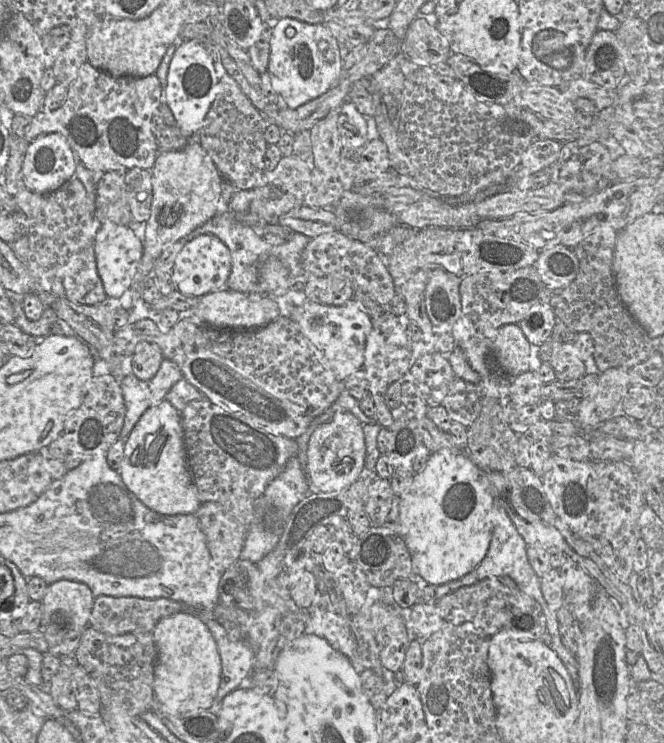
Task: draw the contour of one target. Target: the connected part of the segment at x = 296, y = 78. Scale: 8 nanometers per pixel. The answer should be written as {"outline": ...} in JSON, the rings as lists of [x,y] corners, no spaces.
{"outline":[[[282,18],[275,23],[267,72],[282,100],[282,107],[295,110],[325,94],[339,81],[342,63],[338,42],[323,24],[309,24],[292,18]]]}

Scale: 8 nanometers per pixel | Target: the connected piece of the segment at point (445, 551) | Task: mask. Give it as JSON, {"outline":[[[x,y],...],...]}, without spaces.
{"outline":[[[443,448],[431,453],[424,468],[421,471],[414,473],[412,483],[404,491],[404,493],[397,498],[399,498],[399,535],[404,540],[411,555],[414,573],[422,578],[426,583],[433,586],[439,586],[458,580],[473,571],[482,562],[492,539],[492,515],[490,510],[494,503],[494,496],[492,495],[492,489],[485,477],[484,471],[473,463],[464,449],[449,450],[447,448]]]}

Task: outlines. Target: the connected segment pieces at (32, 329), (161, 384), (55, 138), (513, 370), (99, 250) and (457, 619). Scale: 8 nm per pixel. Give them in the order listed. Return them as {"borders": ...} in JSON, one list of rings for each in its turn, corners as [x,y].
{"borders":[[[[7,292],[8,296],[13,299],[13,306],[15,311],[14,324],[18,326],[23,332],[29,334],[36,339],[41,339],[46,335],[52,333],[57,328],[57,316],[55,312],[50,308],[46,307],[42,317],[37,321],[29,320],[23,311],[22,297],[21,295],[15,295],[13,292]]],[[[163,359],[156,375],[150,380],[140,380],[133,373],[119,378],[126,407],[120,438],[126,439],[142,414],[166,399],[169,390],[182,377],[175,362]]],[[[48,133],[30,142],[23,160],[25,186],[38,194],[57,191],[75,176],[79,161],[60,133]]],[[[518,324],[502,326],[492,342],[492,358],[510,378],[530,370],[531,343]]],[[[103,221],[95,237],[95,256],[99,277],[107,297],[118,298],[130,289],[139,268],[144,245],[130,226]]],[[[488,577],[472,585],[458,588],[437,599],[435,604],[445,621],[455,625],[471,623],[477,629],[482,629],[489,636],[493,636],[505,628],[506,607],[510,596],[511,591],[500,582],[499,577]]]]}

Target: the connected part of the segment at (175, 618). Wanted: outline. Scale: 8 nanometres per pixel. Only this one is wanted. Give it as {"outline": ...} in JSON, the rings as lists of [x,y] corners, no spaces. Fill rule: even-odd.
{"outline":[[[186,612],[161,619],[152,635],[157,648],[153,691],[162,713],[185,714],[208,710],[216,701],[222,665],[216,642],[206,624]]]}

